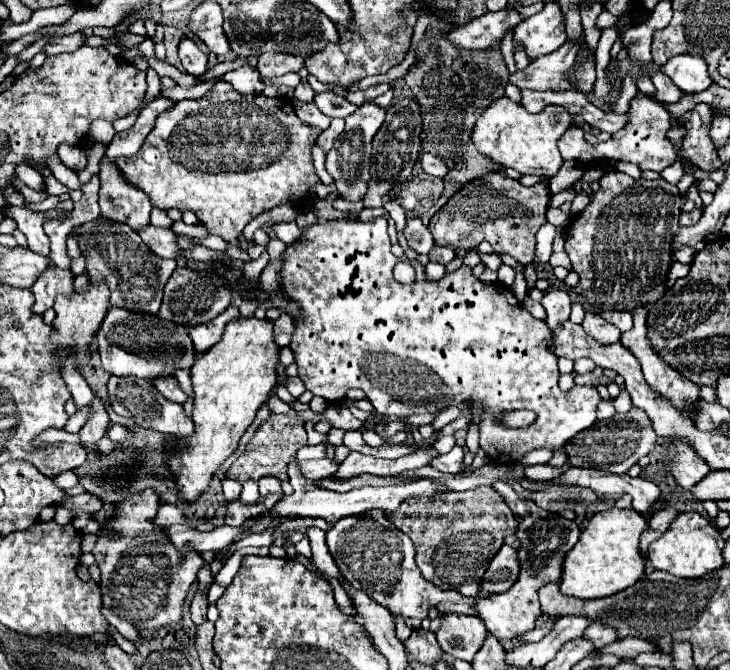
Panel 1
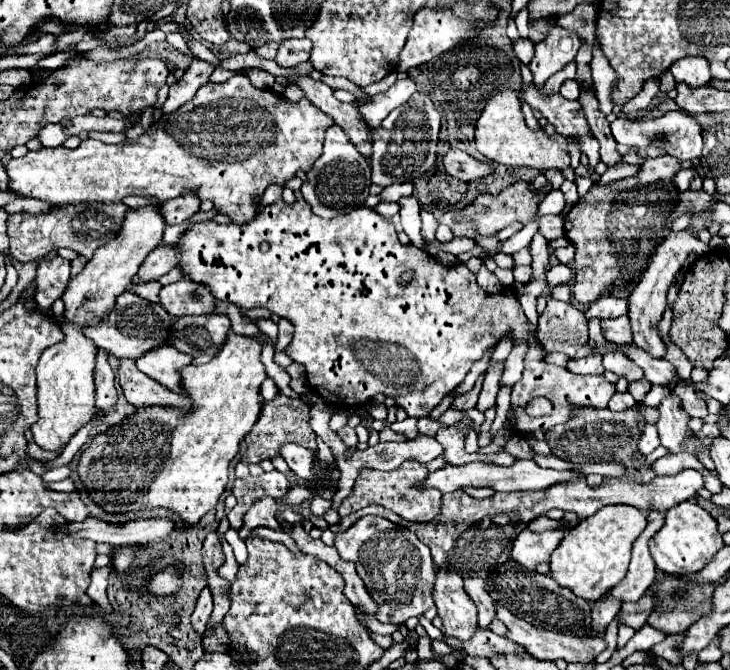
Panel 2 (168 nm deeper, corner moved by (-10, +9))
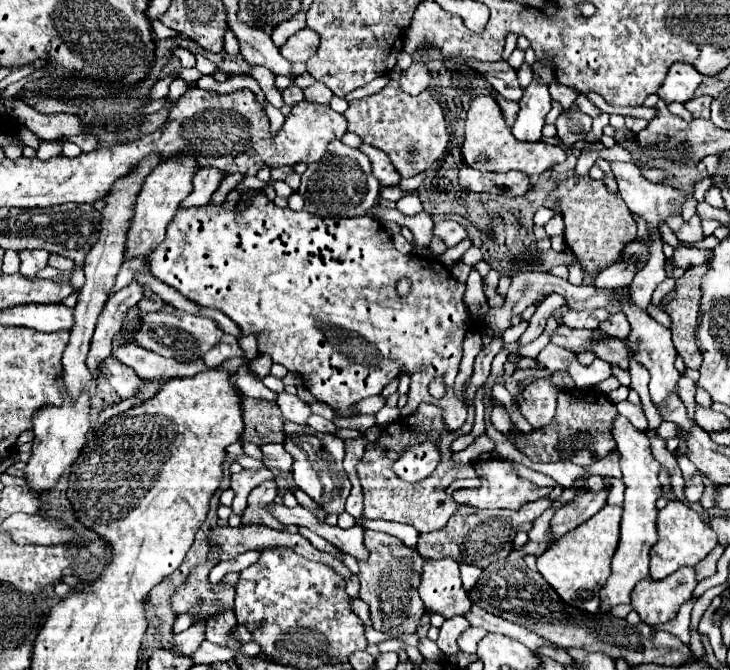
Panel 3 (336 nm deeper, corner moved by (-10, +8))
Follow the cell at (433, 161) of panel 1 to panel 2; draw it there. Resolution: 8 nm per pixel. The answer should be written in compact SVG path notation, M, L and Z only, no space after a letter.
M450 149L442 157L442 165L444 165L444 171L448 175L452 175L452 177L464 181L464 183L480 179L480 177L488 177L492 173L490 163L474 159L474 157L470 157L468 153L464 153L460 149Z

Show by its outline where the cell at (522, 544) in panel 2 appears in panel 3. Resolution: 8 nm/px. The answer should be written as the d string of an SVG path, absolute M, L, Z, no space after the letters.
M606 488L602 492L588 492L588 494L578 494L572 502L556 510L554 518L550 520L550 544L560 538L562 534L574 530L588 518L592 518L602 506L606 504Z

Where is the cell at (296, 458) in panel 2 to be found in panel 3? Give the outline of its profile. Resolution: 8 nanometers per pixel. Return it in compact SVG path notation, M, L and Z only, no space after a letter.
M266 444L260 446L260 450L264 452L264 464L270 470L282 470L282 472L290 472L292 468L292 458L290 454L284 450L282 444Z

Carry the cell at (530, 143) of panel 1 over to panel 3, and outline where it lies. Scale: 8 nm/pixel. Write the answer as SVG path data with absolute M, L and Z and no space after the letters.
M480 96L474 98L468 110L466 118L466 140L462 144L462 158L468 166L476 170L492 170L492 172L508 172L508 170L520 170L526 176L542 174L546 170L552 170L556 164L562 164L566 160L566 152L560 146L552 146L546 142L520 142L510 132L506 118L502 114L502 108L498 106L494 96Z

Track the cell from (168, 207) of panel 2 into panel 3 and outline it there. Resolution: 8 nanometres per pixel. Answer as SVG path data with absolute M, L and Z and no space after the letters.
M204 168L198 170L194 176L194 190L180 202L180 208L194 208L194 206L206 206L210 202L210 196L220 186L222 172L216 168Z

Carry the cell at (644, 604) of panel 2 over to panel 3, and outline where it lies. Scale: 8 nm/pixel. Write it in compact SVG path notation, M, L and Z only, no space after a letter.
M684 566L662 580L646 578L632 590L632 608L648 626L672 620L678 608L692 598L696 588L696 568Z

